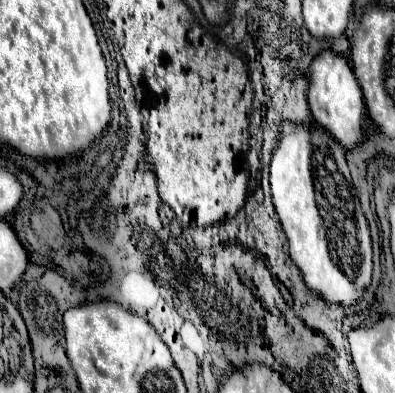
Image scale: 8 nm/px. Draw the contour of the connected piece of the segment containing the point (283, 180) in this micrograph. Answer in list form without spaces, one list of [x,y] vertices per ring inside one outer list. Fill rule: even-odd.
[[[284,123],[284,127],[280,129],[282,129],[280,143],[272,153],[272,161],[270,161],[270,191],[280,225],[288,239],[290,259],[300,269],[304,285],[310,291],[318,293],[328,305],[330,303],[342,307],[354,305],[362,299],[364,289],[370,285],[372,241],[370,241],[368,221],[360,209],[360,201],[352,187],[350,171],[344,159],[344,149],[340,147],[340,143],[336,143],[336,139],[328,135],[328,131],[324,131],[318,125],[292,127],[292,123]]]

